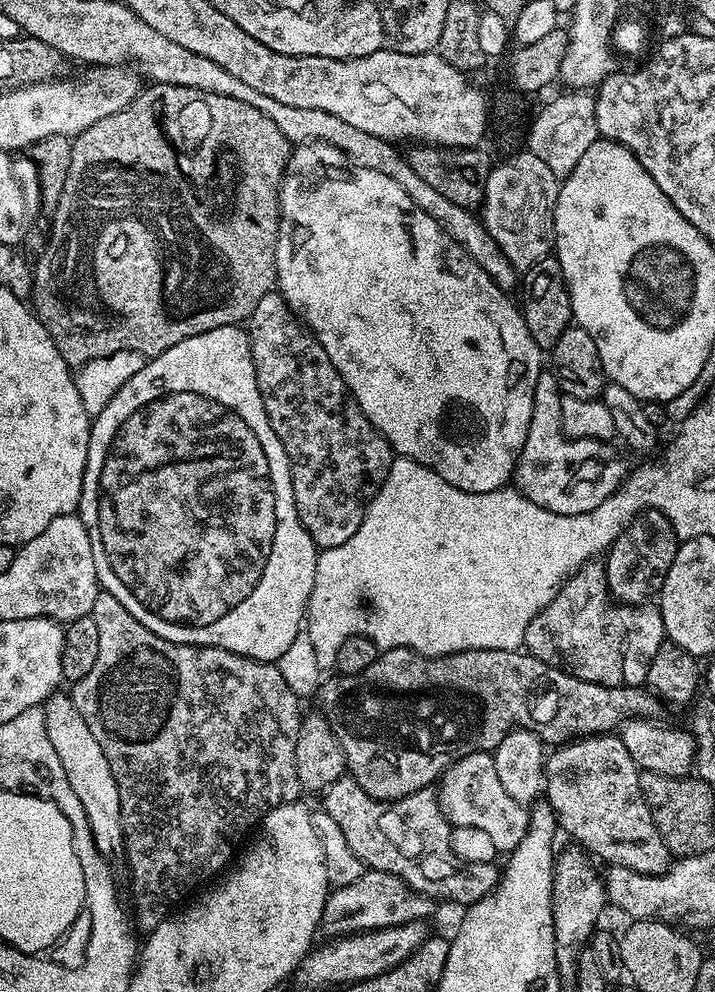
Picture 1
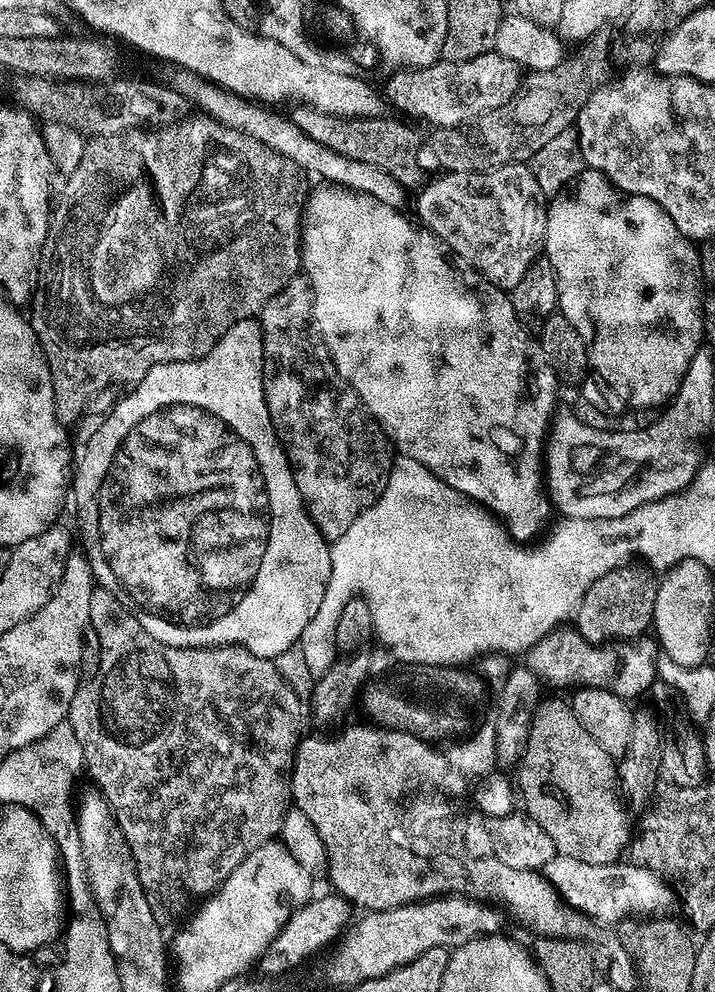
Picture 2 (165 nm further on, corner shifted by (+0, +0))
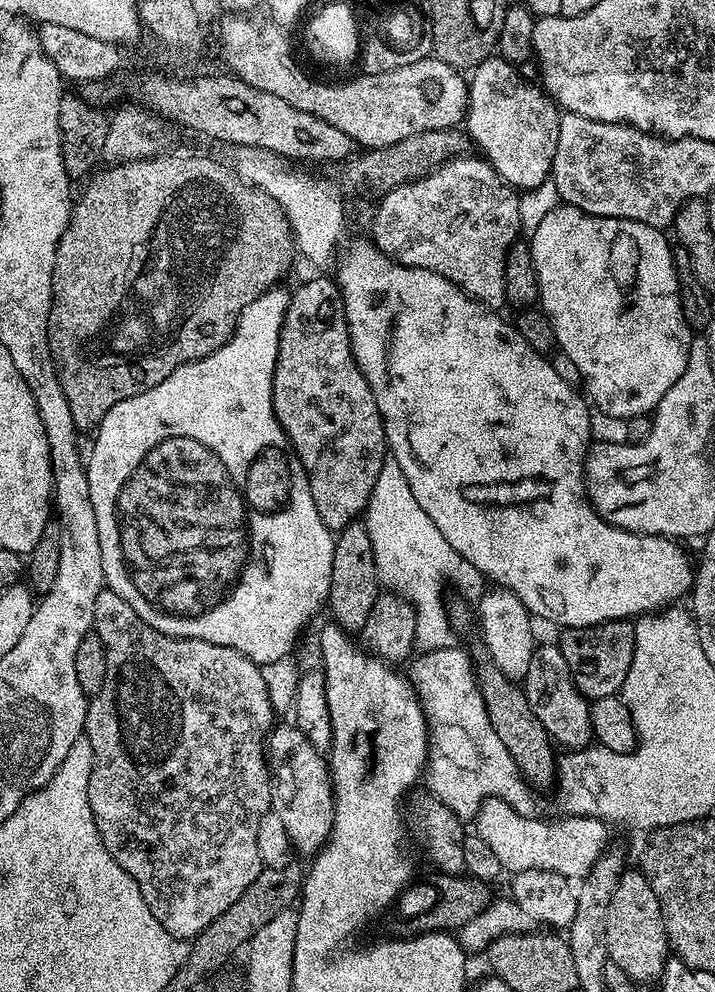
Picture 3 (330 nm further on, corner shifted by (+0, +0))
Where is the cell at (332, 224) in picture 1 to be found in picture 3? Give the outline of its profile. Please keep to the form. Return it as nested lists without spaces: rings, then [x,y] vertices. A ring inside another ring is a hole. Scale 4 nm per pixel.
[[[368,238],[356,240],[348,249],[343,249],[334,269],[334,280],[344,300],[352,353],[384,419],[384,438],[390,455],[398,462],[402,474],[406,474],[406,482],[410,482],[410,490],[414,490],[418,506],[430,514],[434,526],[442,530],[442,538],[446,538],[446,542],[450,542],[450,546],[454,546],[454,550],[458,550],[458,554],[462,554],[470,566],[474,566],[493,585],[510,589],[537,621],[549,620],[557,624],[560,630],[592,628],[596,624],[605,624],[607,620],[631,621],[664,610],[675,605],[679,596],[689,595],[694,583],[694,564],[688,561],[687,554],[676,545],[679,543],[675,539],[628,532],[625,528],[606,522],[594,510],[592,499],[588,496],[588,484],[584,481],[584,462],[592,440],[589,401],[558,374],[545,353],[534,350],[534,346],[522,338],[511,319],[503,320],[499,311],[473,300],[445,276],[439,276],[436,272],[428,273],[424,268],[399,264],[381,252]]]

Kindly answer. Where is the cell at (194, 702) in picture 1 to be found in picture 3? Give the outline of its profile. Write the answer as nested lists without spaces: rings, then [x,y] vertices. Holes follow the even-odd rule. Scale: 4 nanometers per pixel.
[[[107,590],[94,598],[94,630],[102,638],[106,646],[106,682],[102,682],[102,690],[88,701],[88,713],[84,723],[83,735],[88,737],[90,750],[94,754],[94,762],[90,770],[88,797],[90,810],[94,814],[94,822],[98,826],[98,834],[106,846],[106,850],[138,882],[138,890],[142,890],[142,898],[146,898],[146,906],[150,906],[150,914],[158,918],[162,930],[169,932],[174,938],[190,942],[222,910],[230,910],[238,898],[242,898],[242,890],[258,878],[262,871],[258,854],[258,826],[262,818],[272,806],[274,780],[270,775],[270,764],[266,759],[266,745],[273,731],[272,699],[264,681],[261,665],[256,664],[249,656],[242,655],[230,646],[218,646],[205,640],[181,640],[179,636],[167,636],[154,630],[118,594]]]

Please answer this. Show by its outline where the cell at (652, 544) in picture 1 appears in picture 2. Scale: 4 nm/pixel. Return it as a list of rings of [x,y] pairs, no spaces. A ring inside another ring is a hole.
[[[617,566],[612,571],[602,574],[602,578],[598,578],[598,582],[594,582],[590,590],[584,592],[584,597],[576,605],[574,627],[582,634],[582,638],[586,638],[592,644],[631,642],[643,637],[647,633],[644,631],[653,627],[653,585],[644,581],[642,573],[624,567],[628,566]]]

